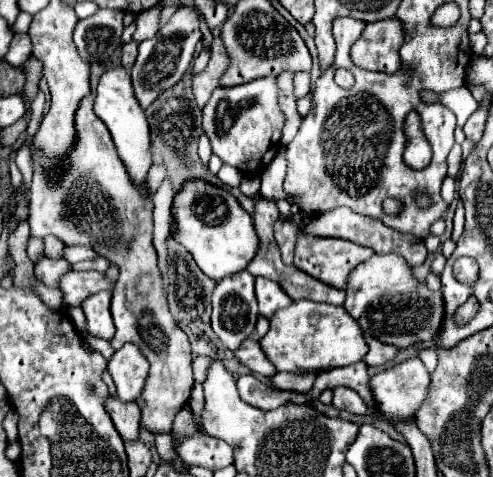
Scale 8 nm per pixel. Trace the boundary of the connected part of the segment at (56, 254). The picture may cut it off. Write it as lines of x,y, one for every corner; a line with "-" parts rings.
46,236
44,238
44,254
48,256
48,258
60,258
62,256
62,250
64,250
64,244
62,244
62,240
58,240
56,236

